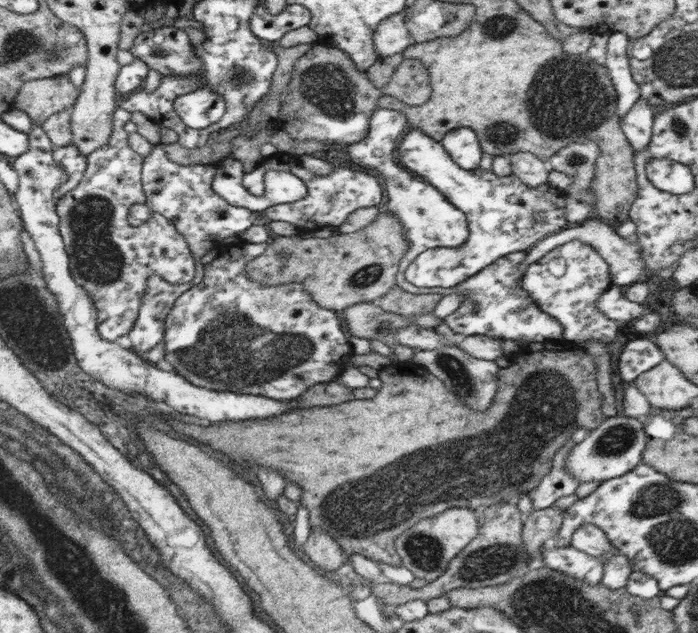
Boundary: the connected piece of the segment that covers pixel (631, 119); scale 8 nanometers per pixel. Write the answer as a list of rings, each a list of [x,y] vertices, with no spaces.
[[[640,97],[630,111],[622,117],[621,129],[635,151],[640,151],[650,143],[655,114],[648,99]]]

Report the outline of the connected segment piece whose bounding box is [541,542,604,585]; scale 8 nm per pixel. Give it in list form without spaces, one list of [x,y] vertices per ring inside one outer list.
[[[546,542],[542,547],[543,561],[548,568],[563,572],[574,579],[586,581],[590,585],[601,582],[604,565],[598,557],[592,557],[572,545],[560,547]]]

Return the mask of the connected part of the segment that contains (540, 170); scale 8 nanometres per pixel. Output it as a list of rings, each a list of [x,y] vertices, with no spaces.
[[[528,152],[514,153],[508,156],[512,173],[523,183],[534,188],[549,183],[549,165],[535,154]]]

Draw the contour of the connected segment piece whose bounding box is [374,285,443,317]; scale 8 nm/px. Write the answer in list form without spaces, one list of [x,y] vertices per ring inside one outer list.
[[[395,285],[387,293],[384,293],[384,296],[377,298],[374,304],[386,312],[412,317],[412,315],[420,313],[431,313],[442,297],[439,292],[410,293]]]

